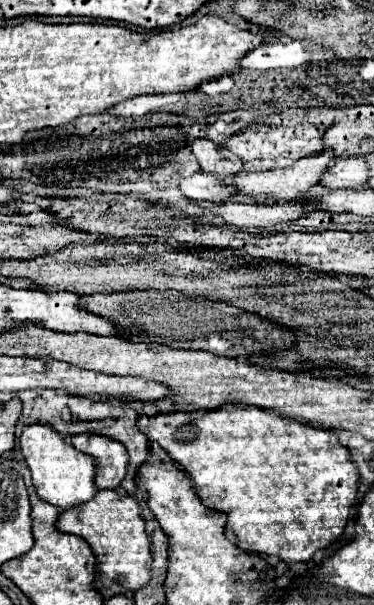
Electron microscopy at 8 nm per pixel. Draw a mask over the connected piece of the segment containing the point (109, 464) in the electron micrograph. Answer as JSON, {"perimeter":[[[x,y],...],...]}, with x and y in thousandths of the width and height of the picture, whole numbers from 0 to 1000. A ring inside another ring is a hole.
{"perimeter":[[[203,717],[193,721],[193,737],[257,760],[251,800],[262,807],[321,803],[342,770],[342,747],[326,731],[267,717]]]}

